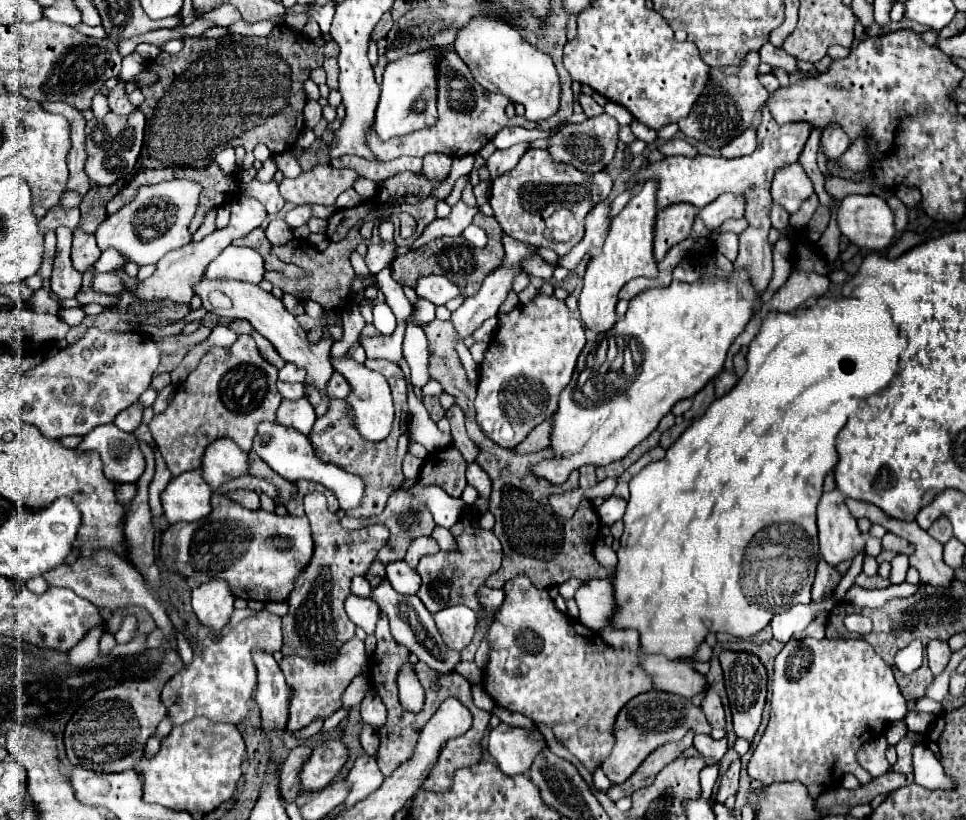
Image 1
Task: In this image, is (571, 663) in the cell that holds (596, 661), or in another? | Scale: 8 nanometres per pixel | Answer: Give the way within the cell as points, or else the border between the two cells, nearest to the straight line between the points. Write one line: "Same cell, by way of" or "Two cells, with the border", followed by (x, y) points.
Same cell, by way of (595, 660), (586, 666)

